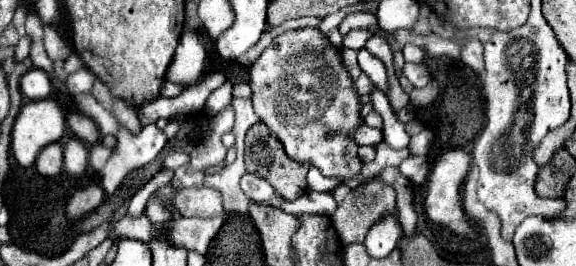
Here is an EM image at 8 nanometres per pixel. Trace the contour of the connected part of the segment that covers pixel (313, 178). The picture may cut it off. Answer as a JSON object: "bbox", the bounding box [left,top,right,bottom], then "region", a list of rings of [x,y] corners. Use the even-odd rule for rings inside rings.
{"bbox":[306,167,340,191],"region":[[[310,167],[308,175],[306,175],[306,183],[308,183],[308,189],[312,191],[330,191],[330,189],[336,189],[340,185],[338,179],[332,179],[332,177],[324,177],[318,169]]]}

